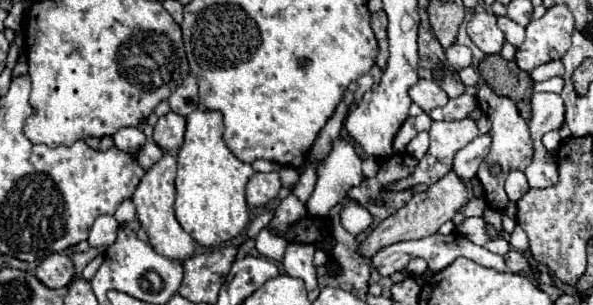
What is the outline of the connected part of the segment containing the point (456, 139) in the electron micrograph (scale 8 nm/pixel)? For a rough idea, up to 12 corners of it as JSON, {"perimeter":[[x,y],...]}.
{"perimeter":[[470,118],[432,122],[428,154],[394,184],[434,184],[454,154],[478,136]]}

